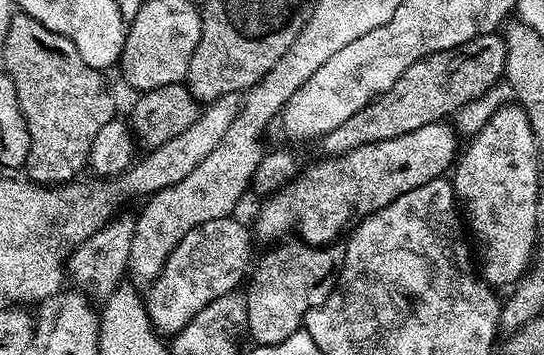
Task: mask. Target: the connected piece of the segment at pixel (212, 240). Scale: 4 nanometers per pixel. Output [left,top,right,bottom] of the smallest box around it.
[145,217,252,337]

